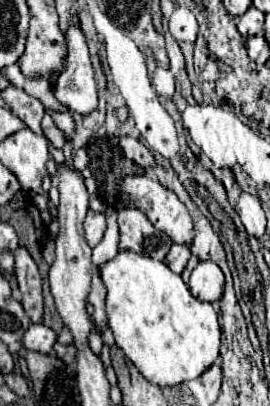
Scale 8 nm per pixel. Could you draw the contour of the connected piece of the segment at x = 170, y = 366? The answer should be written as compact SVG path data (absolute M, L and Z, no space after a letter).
M124 249L118 251L114 259L100 265L100 279L106 287L108 327L114 333L116 345L150 383L156 383L160 387L180 385L186 379L196 379L198 375L202 375L202 371L206 371L218 359L222 345L218 313L210 303L202 303L192 297L182 277L172 273L166 263Z

